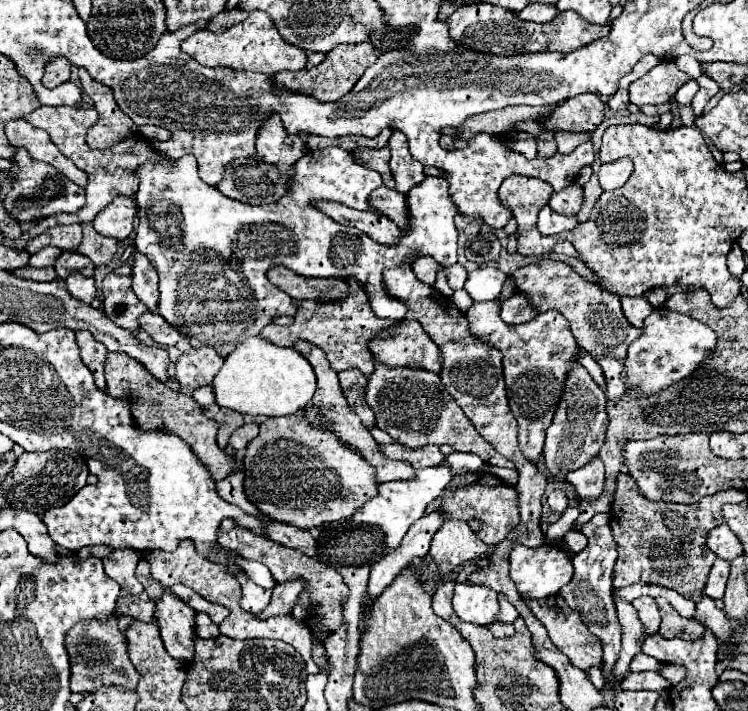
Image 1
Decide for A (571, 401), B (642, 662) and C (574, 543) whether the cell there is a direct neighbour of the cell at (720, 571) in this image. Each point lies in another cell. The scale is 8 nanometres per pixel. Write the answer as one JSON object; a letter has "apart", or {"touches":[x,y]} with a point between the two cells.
{"A":"apart","B":"apart","C":"apart"}

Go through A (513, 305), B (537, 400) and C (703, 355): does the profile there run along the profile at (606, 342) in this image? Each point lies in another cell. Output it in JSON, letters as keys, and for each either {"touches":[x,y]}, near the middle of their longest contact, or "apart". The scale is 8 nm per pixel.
{"A":{"touches":[528,301]},"B":{"touches":[568,324]},"C":{"touches":[624,360]}}

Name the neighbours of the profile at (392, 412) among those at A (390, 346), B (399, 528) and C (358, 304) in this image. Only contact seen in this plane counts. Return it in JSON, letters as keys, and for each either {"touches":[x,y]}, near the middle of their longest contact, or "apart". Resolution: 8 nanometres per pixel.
{"A":{"touches":[405,366]},"B":{"touches":[472,453]},"C":{"touches":[374,368]}}

